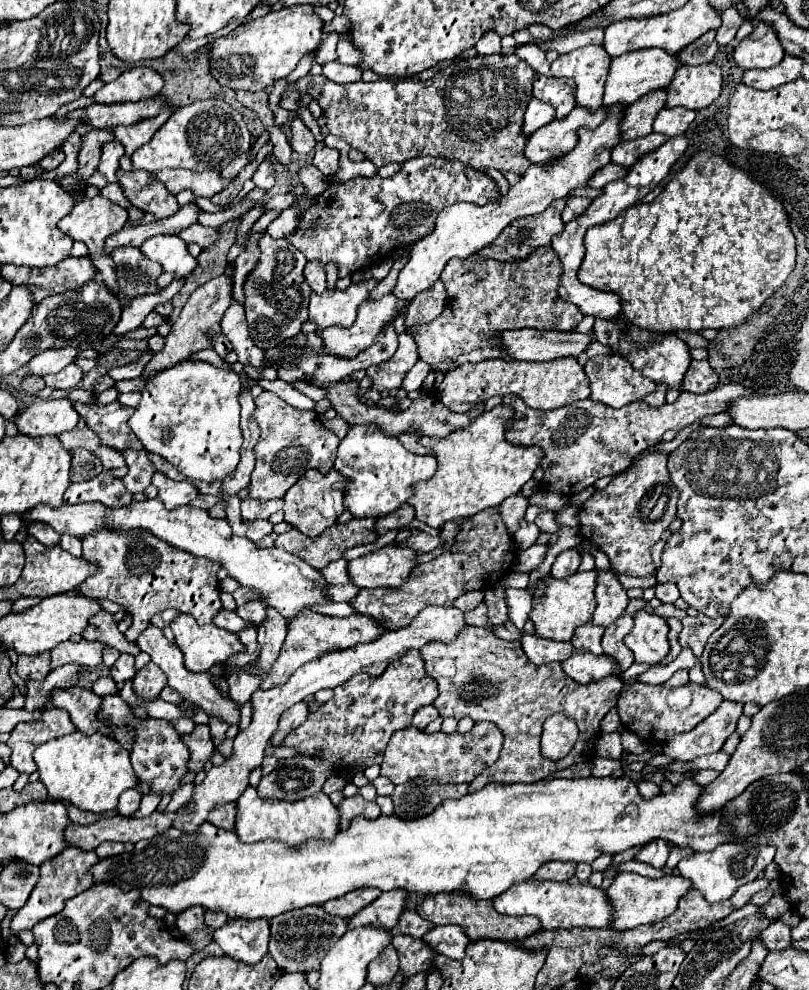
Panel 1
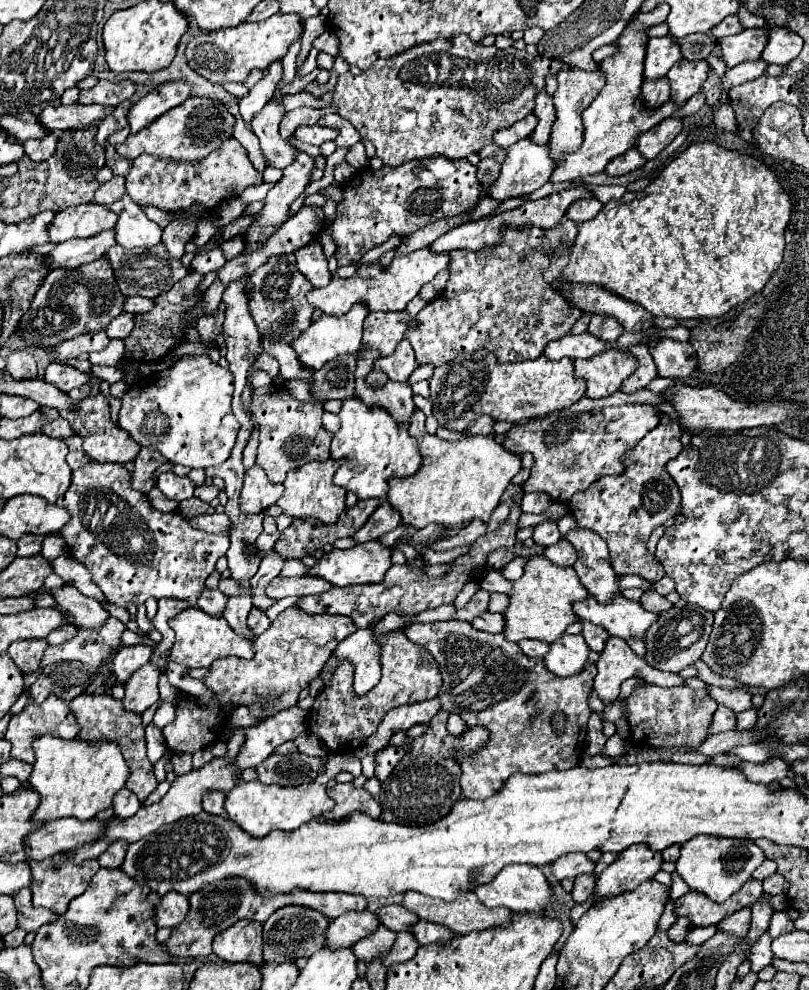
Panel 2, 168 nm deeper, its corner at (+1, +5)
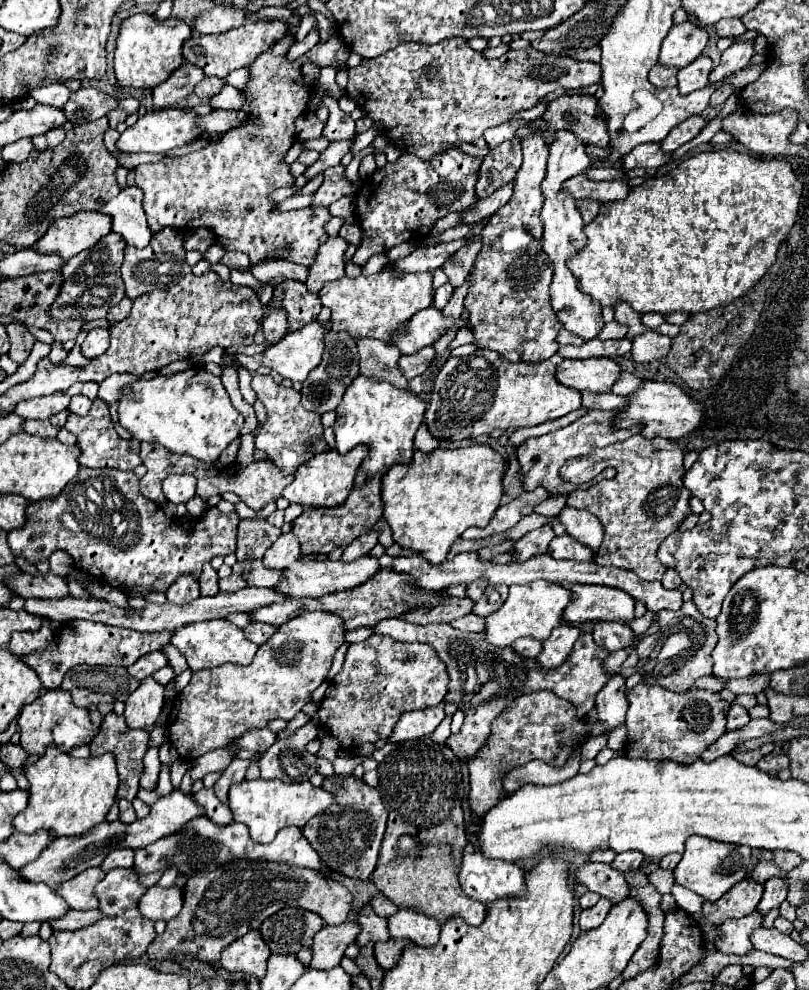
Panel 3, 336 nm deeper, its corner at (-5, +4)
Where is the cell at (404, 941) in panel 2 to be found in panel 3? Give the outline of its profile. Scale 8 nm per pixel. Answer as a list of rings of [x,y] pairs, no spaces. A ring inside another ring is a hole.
[[[401,940],[377,942],[377,946],[375,946],[375,958],[377,958],[379,966],[383,970],[391,970],[397,964],[397,960],[401,958],[405,946],[407,946],[407,942],[401,942]]]

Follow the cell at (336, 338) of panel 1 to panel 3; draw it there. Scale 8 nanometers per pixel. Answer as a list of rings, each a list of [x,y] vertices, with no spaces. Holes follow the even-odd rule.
[[[317,320],[309,322],[301,330],[295,330],[295,332],[289,332],[287,336],[283,336],[283,340],[279,340],[277,344],[273,344],[271,348],[267,348],[261,354],[255,354],[255,356],[241,354],[241,366],[249,368],[251,372],[257,370],[259,366],[267,366],[269,370],[275,370],[277,374],[281,374],[283,378],[289,378],[291,382],[303,382],[309,376],[309,372],[319,366],[319,362],[323,358],[325,334],[327,334],[327,328],[321,322],[317,322]]]

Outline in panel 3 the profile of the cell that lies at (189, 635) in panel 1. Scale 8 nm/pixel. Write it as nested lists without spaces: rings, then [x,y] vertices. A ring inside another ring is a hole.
[[[225,618],[181,626],[173,632],[171,644],[187,658],[187,664],[193,672],[203,670],[203,668],[223,666],[223,664],[229,664],[229,662],[231,664],[249,664],[255,658],[255,652],[257,652],[257,644],[249,642],[245,638],[243,630],[239,626],[235,626],[233,622],[225,620]]]

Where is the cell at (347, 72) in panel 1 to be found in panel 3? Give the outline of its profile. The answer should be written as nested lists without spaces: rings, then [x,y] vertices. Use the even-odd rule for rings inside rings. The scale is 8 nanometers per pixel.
[[[325,90],[321,92],[322,104],[325,104],[329,108],[329,120],[325,122],[325,128],[323,128],[323,136],[329,140],[329,142],[341,142],[341,140],[351,140],[355,136],[355,122],[351,120],[349,114],[345,114],[339,106],[337,106],[337,100],[331,98]]]

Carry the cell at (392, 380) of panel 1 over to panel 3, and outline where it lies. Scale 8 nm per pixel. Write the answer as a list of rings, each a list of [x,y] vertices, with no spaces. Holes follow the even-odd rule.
[[[425,346],[425,348],[417,350],[415,354],[401,356],[401,358],[399,358],[399,368],[401,368],[403,376],[405,376],[407,380],[411,380],[411,378],[415,378],[415,376],[421,376],[421,374],[429,368],[429,364],[431,364],[433,358],[435,358],[433,346]]]

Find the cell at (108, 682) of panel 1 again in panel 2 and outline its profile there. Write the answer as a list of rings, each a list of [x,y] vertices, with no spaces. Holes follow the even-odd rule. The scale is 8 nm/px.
[[[149,725],[145,729],[145,737],[147,737],[147,755],[149,755],[149,761],[157,763],[163,757],[165,749],[167,749],[167,745],[163,741],[163,735],[161,735],[161,731],[155,725]]]

